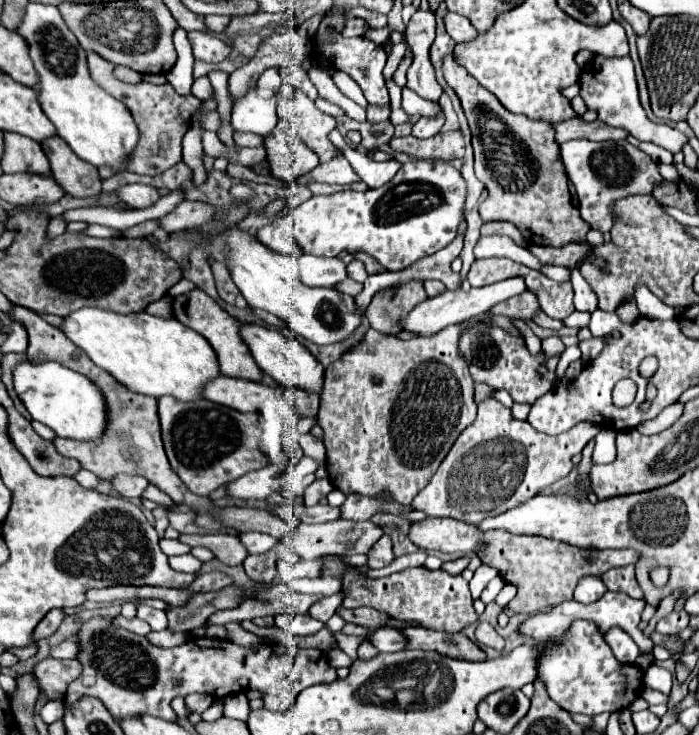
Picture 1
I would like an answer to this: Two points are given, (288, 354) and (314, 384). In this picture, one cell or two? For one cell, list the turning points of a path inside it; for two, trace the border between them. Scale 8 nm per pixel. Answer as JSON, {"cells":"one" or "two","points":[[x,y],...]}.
{"cells":"one","points":[[302,363]]}

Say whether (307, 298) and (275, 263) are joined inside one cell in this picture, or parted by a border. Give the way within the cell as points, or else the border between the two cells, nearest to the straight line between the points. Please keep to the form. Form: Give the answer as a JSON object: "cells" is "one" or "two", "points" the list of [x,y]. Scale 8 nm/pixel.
{"cells":"one","points":[[289,280]]}

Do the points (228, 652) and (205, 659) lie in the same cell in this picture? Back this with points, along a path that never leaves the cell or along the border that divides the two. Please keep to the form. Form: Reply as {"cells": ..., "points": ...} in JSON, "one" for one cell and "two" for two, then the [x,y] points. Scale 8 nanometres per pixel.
{"cells":"one","points":[[219,660]]}

